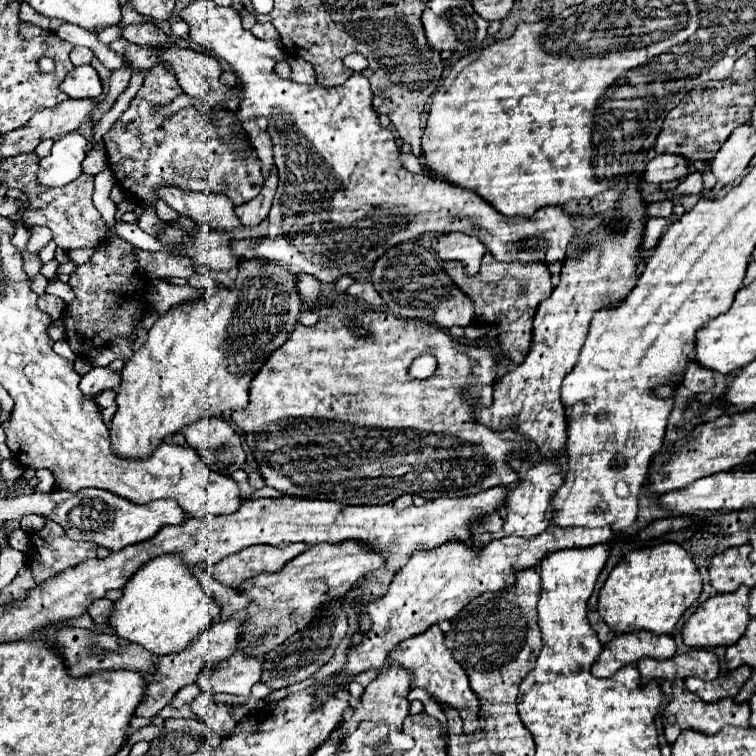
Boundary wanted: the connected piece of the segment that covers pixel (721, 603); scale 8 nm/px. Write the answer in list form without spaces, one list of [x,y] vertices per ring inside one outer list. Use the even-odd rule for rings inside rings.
[[[739,586],[739,590],[729,592],[729,594],[715,594],[709,600],[705,600],[693,616],[685,622],[683,628],[683,640],[687,646],[697,646],[697,648],[713,648],[713,646],[731,646],[737,642],[747,624],[749,624],[749,588]]]

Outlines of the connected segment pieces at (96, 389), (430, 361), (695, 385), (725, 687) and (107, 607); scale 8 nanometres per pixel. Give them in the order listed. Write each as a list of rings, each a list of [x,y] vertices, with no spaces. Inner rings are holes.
[[[91,368],[83,378],[81,378],[81,390],[85,396],[97,396],[101,390],[107,388],[117,388],[121,382],[119,374],[113,372],[111,368]]]
[[[419,356],[409,368],[409,374],[413,374],[413,378],[423,378],[423,376],[431,376],[435,368],[437,368],[437,360],[433,356]]]
[[[691,360],[691,366],[687,366],[687,370],[683,374],[683,386],[689,388],[693,394],[709,392],[715,386],[713,372],[709,368],[703,368],[703,366],[699,366],[697,362]]]
[[[741,666],[733,672],[727,672],[725,676],[719,676],[711,682],[705,682],[701,678],[687,678],[685,688],[693,694],[697,694],[705,702],[719,702],[723,698],[735,698],[739,688],[745,684],[752,672],[749,666]]]
[[[101,598],[97,600],[91,608],[89,608],[89,616],[97,622],[97,624],[109,624],[109,618],[113,614],[113,602],[107,600],[107,598]]]

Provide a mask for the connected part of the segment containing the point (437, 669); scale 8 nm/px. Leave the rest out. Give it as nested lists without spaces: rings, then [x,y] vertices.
[[[431,626],[431,630],[413,636],[407,642],[401,642],[401,646],[397,646],[397,650],[389,654],[389,658],[399,662],[403,668],[409,668],[409,672],[413,672],[411,688],[423,688],[435,702],[455,708],[463,720],[479,720],[479,712],[481,712],[479,696],[469,688],[467,674],[455,662],[451,650],[445,646],[443,632],[439,630],[439,626]]]

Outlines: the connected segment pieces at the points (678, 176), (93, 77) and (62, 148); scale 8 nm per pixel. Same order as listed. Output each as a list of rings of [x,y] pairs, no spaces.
[[[657,154],[645,164],[643,182],[661,184],[671,180],[685,180],[689,170],[691,170],[691,164],[679,154]]]
[[[77,66],[75,70],[71,70],[61,82],[61,90],[69,98],[97,98],[103,92],[93,66]]]
[[[69,132],[53,144],[51,156],[41,158],[37,178],[43,186],[65,186],[79,178],[81,162],[87,156],[87,138],[79,132]]]

